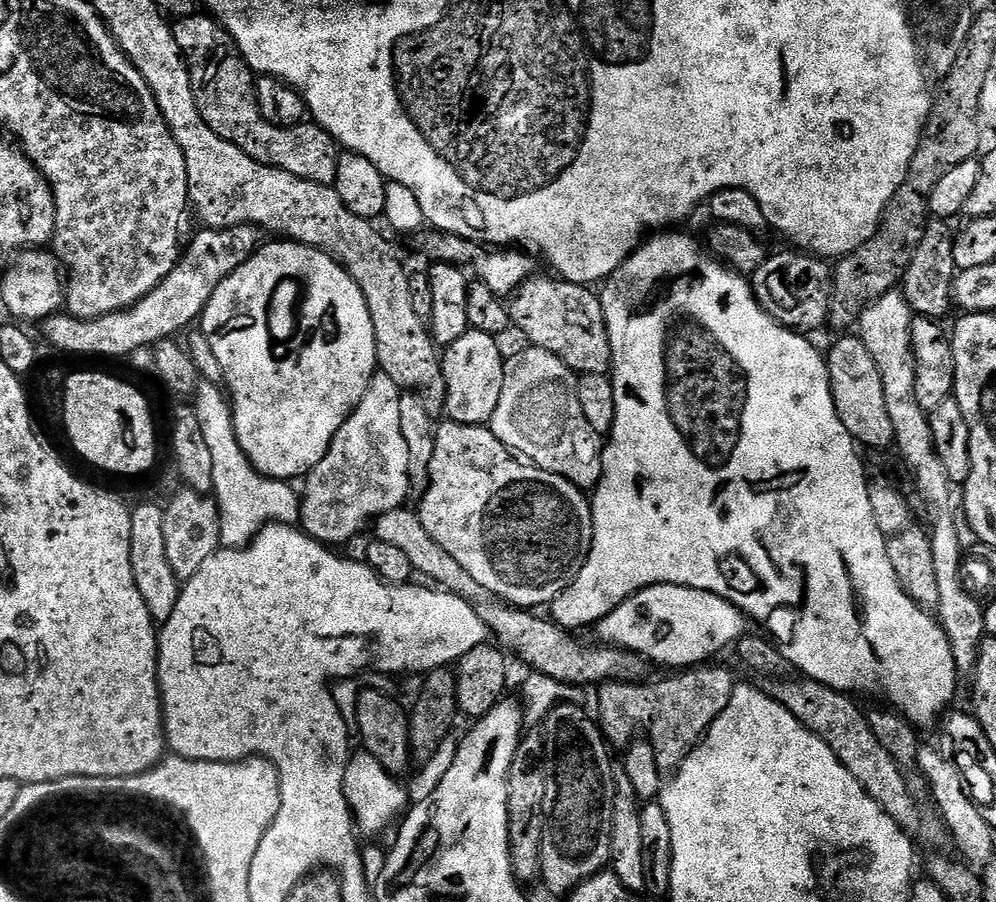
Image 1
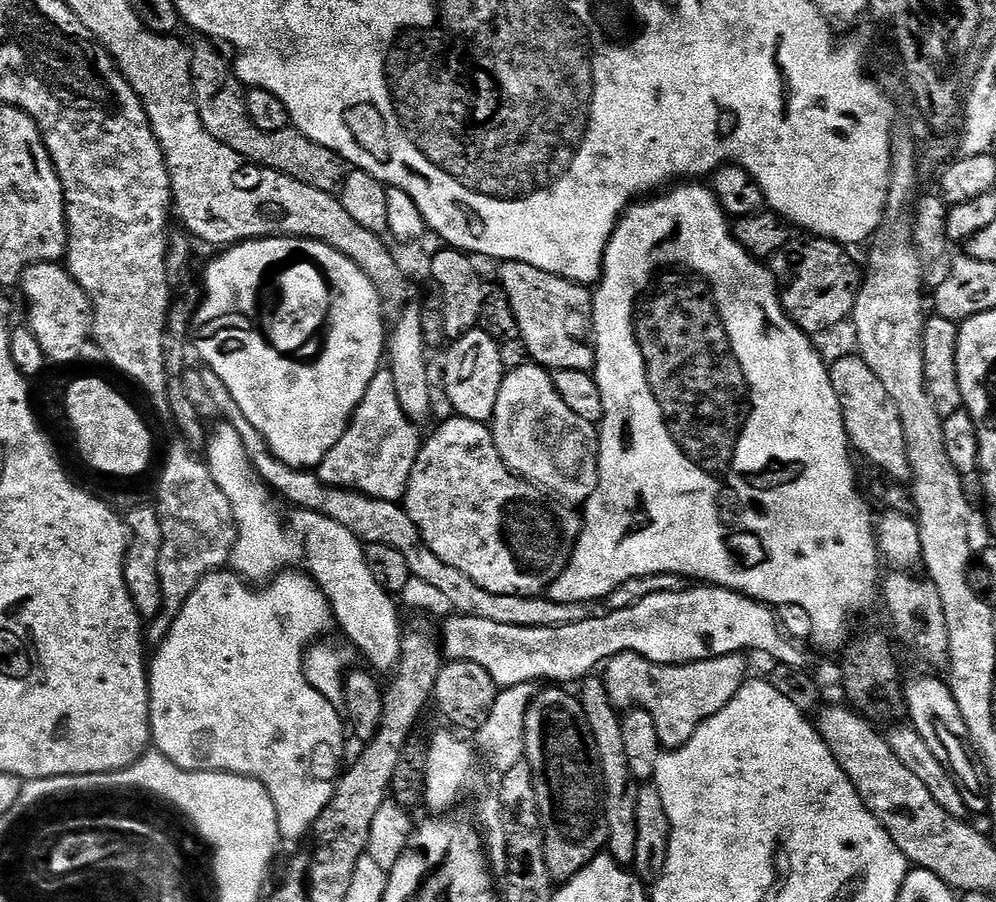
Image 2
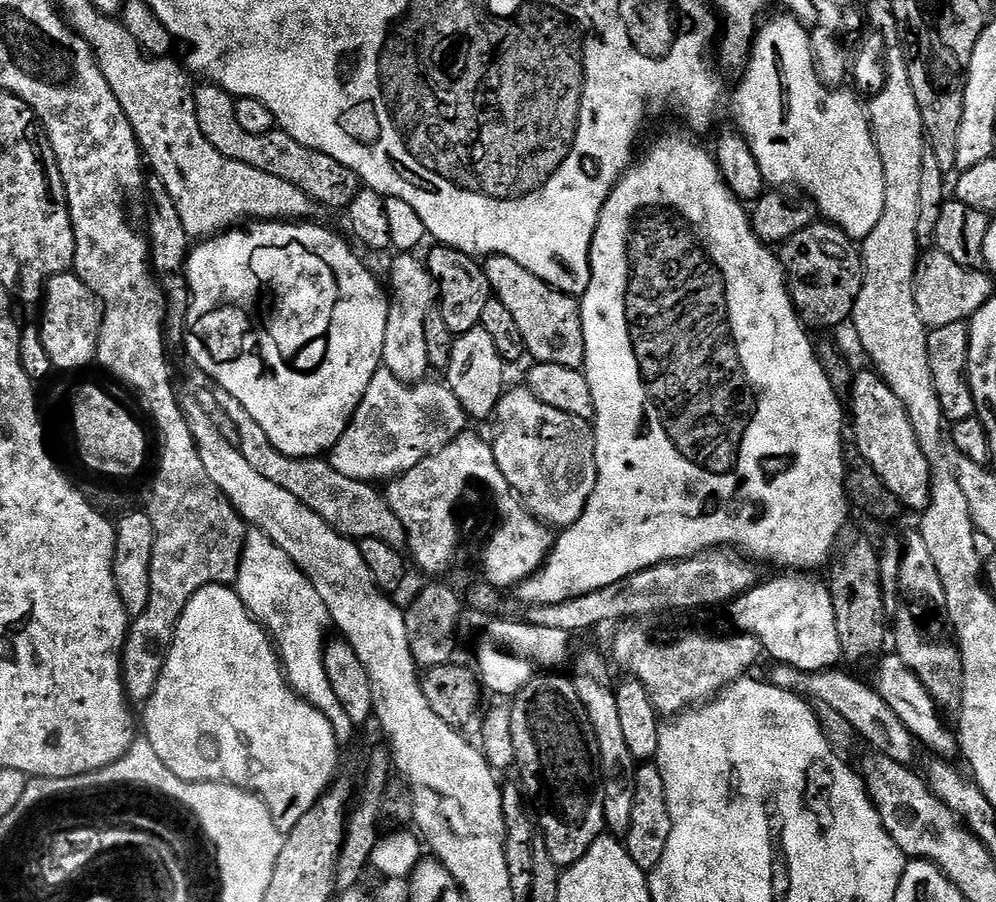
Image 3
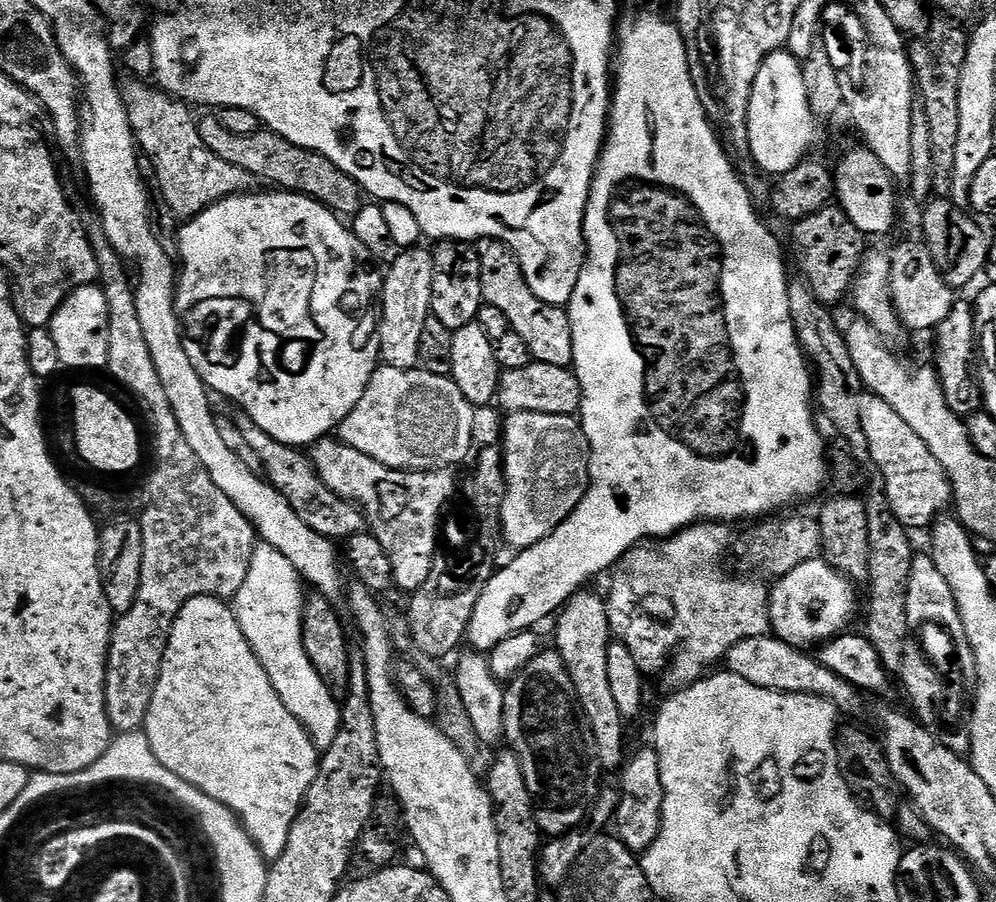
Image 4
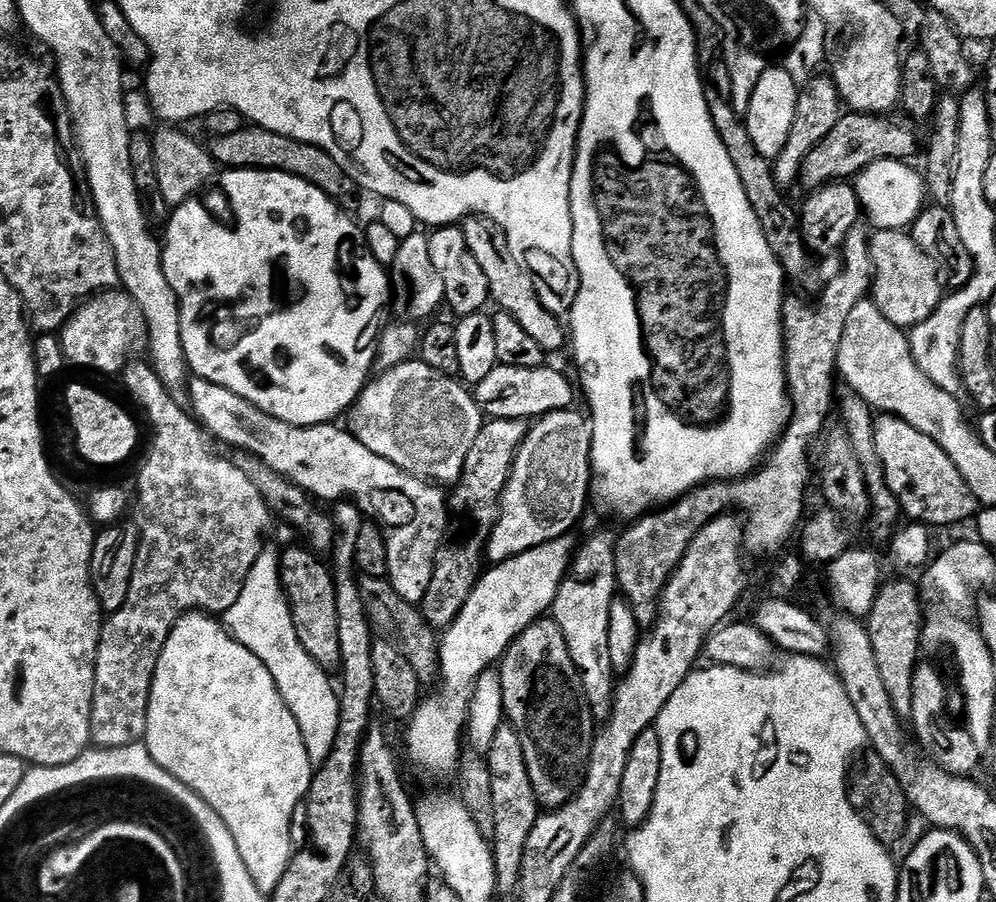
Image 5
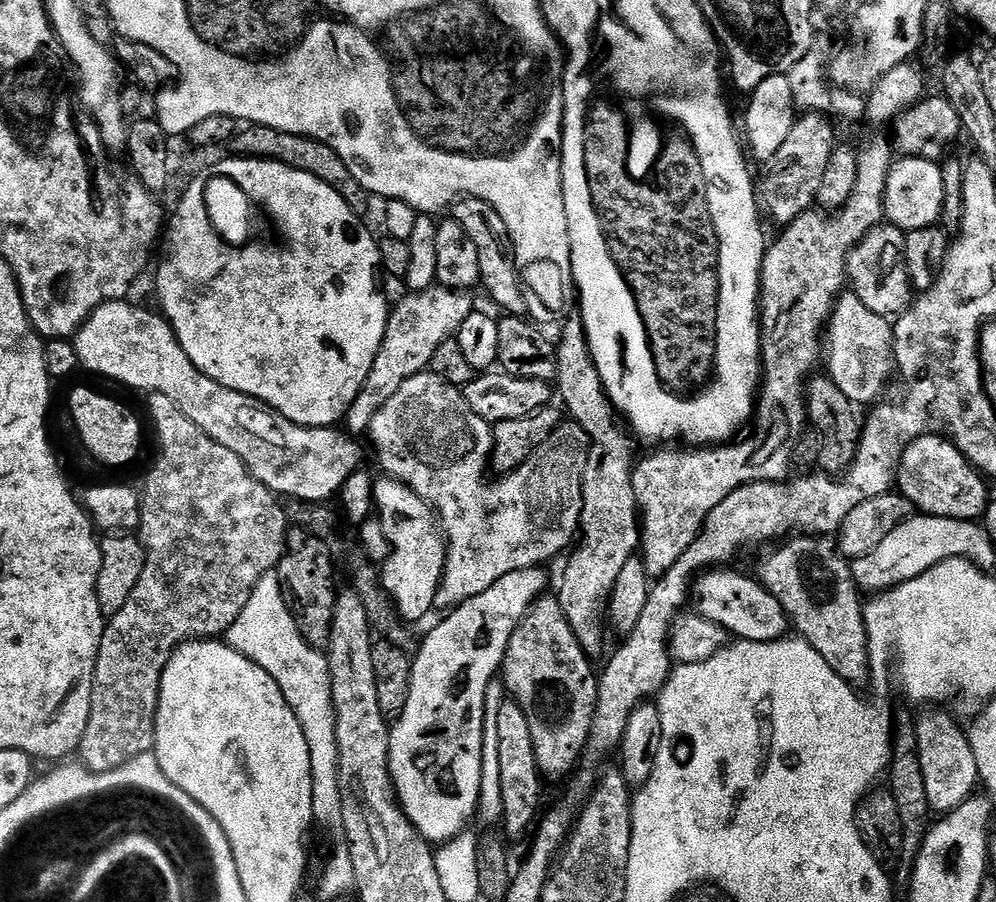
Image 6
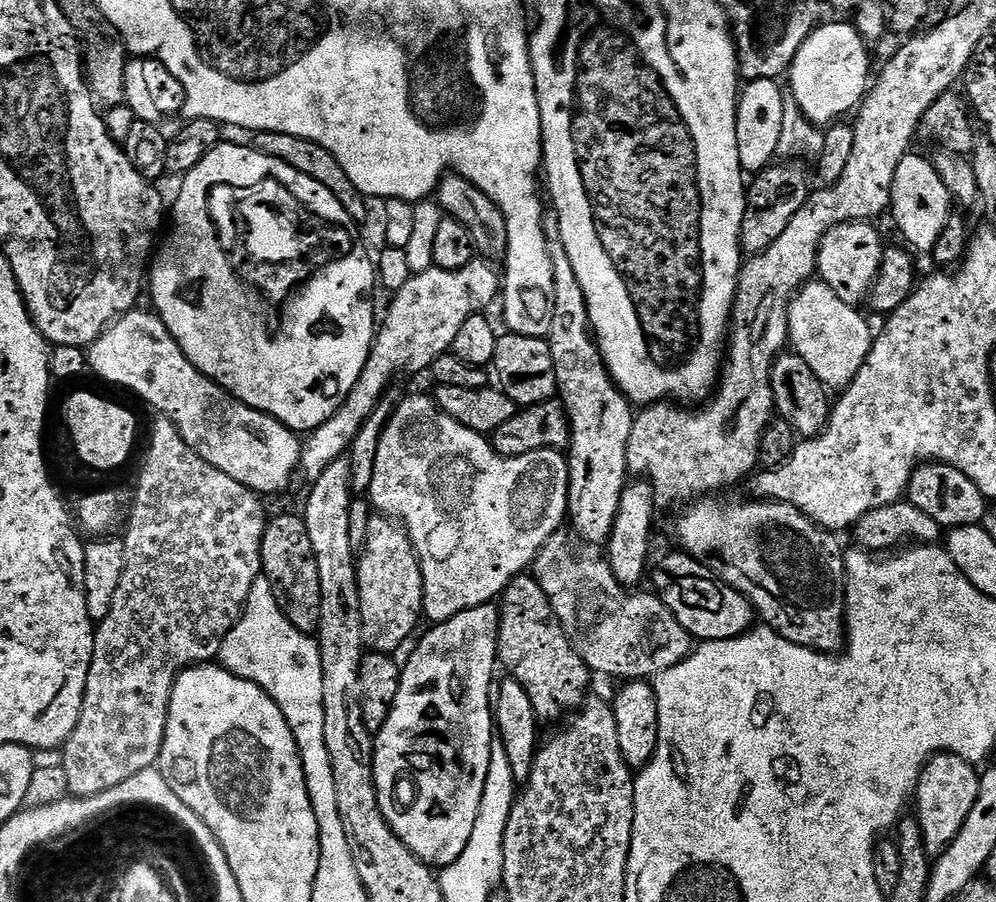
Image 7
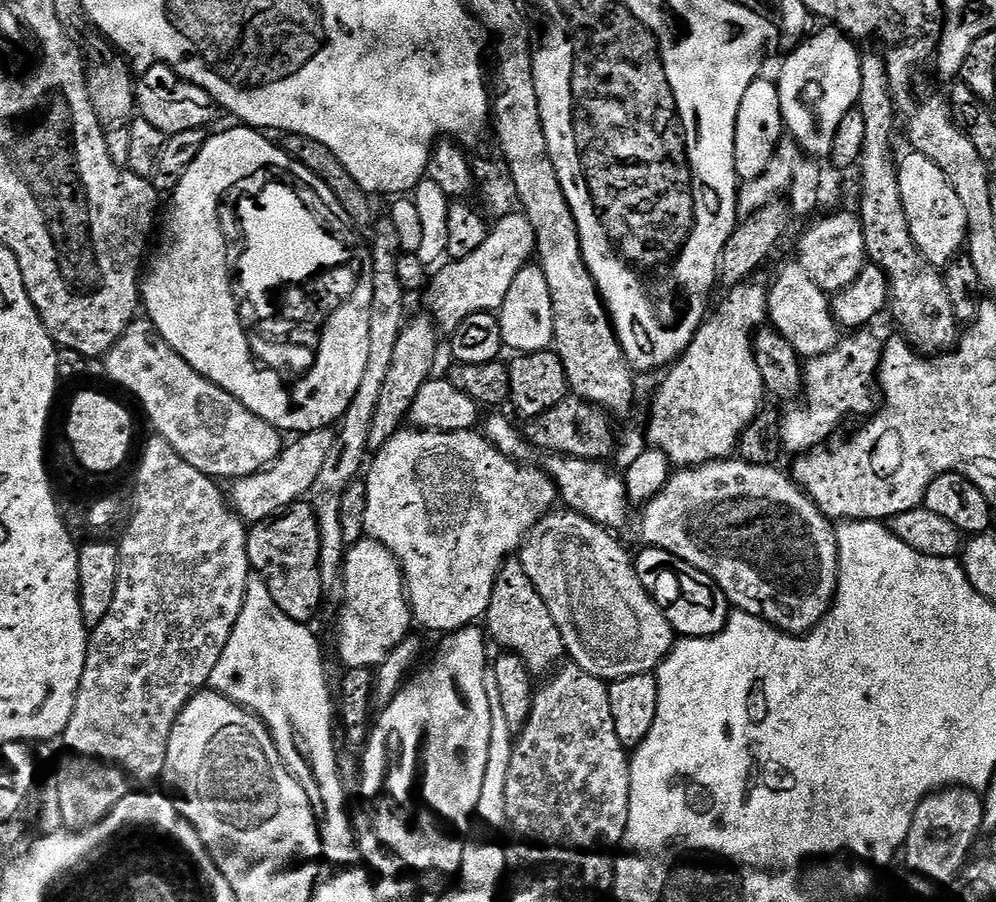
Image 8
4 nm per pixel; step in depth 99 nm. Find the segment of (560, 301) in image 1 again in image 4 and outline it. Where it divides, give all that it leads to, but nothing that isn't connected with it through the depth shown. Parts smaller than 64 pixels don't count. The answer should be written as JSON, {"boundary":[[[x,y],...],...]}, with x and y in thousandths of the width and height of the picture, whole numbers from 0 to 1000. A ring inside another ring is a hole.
{"boundary":[[[483,266],[477,272],[484,295],[484,322],[486,336],[504,344],[512,353],[512,361],[520,366],[521,373],[532,384],[535,400],[561,408],[574,408],[576,397],[576,370],[569,345],[561,337],[549,337],[538,328],[526,307],[526,298],[517,284],[502,266]]]}

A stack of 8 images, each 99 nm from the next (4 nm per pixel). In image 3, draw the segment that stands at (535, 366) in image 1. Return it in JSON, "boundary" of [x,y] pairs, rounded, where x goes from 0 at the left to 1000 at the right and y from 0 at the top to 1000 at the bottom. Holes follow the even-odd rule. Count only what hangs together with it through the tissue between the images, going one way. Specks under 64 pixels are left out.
{"boundary":[[[528,428],[511,429],[496,458],[498,484],[492,488],[500,521],[527,563],[558,588],[580,579],[598,538],[598,477],[591,467],[576,463],[540,442]]]}

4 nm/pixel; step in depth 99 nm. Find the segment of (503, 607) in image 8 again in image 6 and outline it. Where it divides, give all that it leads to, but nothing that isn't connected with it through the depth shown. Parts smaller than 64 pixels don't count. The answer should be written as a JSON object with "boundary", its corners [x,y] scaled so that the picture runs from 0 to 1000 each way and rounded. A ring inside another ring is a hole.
{"boundary":[[[554,659],[543,660],[531,674],[508,716],[504,754],[506,749],[509,771],[528,794],[536,840],[547,861],[577,857],[583,846],[600,774],[600,749],[592,735]]]}

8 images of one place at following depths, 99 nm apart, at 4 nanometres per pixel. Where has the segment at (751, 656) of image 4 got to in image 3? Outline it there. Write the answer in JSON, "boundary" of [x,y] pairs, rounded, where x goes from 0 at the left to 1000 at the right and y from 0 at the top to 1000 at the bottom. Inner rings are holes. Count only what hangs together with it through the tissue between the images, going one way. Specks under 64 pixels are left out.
{"boundary":[[[779,736],[776,742],[773,756],[779,763],[810,769],[814,775],[829,778],[838,786],[838,790],[845,792],[845,795],[853,800],[862,819],[876,828],[872,830],[882,831],[883,837],[898,840],[898,845],[903,847],[917,846],[916,841],[920,838],[922,823],[914,814],[914,809],[906,805],[906,796],[902,796],[902,792],[898,792],[898,787],[894,787],[894,783],[886,778],[886,774],[880,768],[874,757],[867,755],[866,758],[861,751],[854,749],[851,745],[843,745],[842,739],[828,741],[826,745],[803,745],[792,736]]]}

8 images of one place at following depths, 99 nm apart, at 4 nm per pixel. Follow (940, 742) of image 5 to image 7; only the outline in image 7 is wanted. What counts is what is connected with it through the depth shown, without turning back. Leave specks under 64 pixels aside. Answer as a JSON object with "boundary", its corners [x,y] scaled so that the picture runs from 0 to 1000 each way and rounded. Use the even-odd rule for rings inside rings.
{"boundary":[[[944,834],[932,844],[926,854],[924,866],[920,868],[918,879],[918,904],[926,916],[926,929],[933,950],[945,949],[962,929],[970,907],[974,907],[974,898],[978,898],[978,889],[982,889],[982,871],[984,856],[981,848],[959,838],[953,834]]]}

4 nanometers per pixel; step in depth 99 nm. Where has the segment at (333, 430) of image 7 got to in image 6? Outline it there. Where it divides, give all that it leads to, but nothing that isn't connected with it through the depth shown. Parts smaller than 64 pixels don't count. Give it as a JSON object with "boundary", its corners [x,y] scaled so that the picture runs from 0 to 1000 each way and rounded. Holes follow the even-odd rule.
{"boundary":[[[435,317],[426,324],[407,327],[402,338],[395,340],[390,347],[388,370],[384,375],[384,384],[376,397],[376,406],[363,428],[363,432],[355,441],[355,446],[347,458],[348,478],[354,484],[368,480],[373,472],[376,459],[380,459],[383,450],[412,419],[421,412],[431,411],[431,404],[440,386],[449,377],[462,369],[464,357],[472,353],[476,345],[473,327],[458,324],[454,319]]]}

